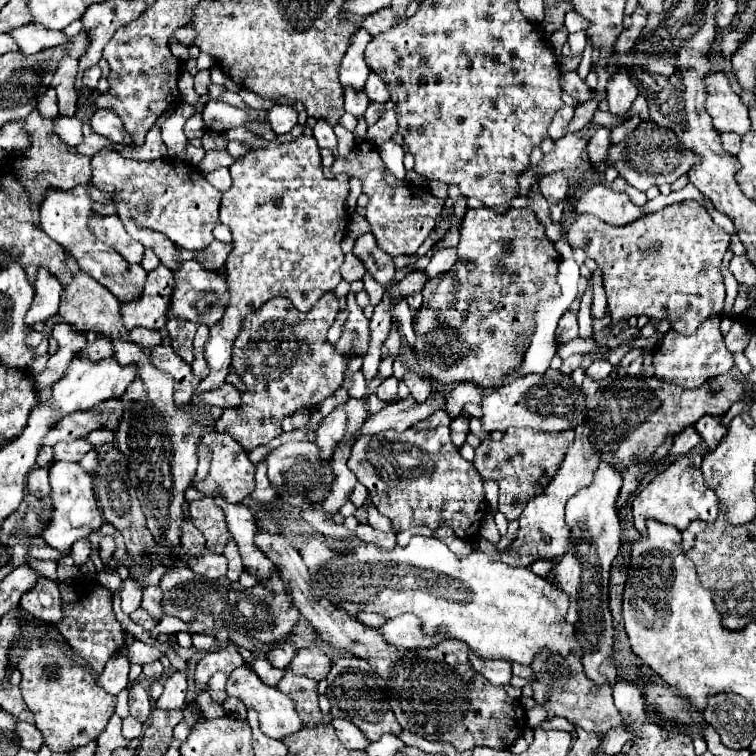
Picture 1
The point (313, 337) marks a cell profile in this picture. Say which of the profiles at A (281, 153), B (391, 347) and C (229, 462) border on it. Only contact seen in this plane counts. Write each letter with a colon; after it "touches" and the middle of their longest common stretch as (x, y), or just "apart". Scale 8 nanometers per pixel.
A: touches (263, 305)
B: apart
C: touches (233, 438)

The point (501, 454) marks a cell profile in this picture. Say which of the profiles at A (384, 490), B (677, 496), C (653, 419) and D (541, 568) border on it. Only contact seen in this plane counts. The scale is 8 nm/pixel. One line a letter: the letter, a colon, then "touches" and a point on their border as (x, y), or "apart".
A: touches (477, 471)
B: apart
C: touches (553, 475)
D: apart

